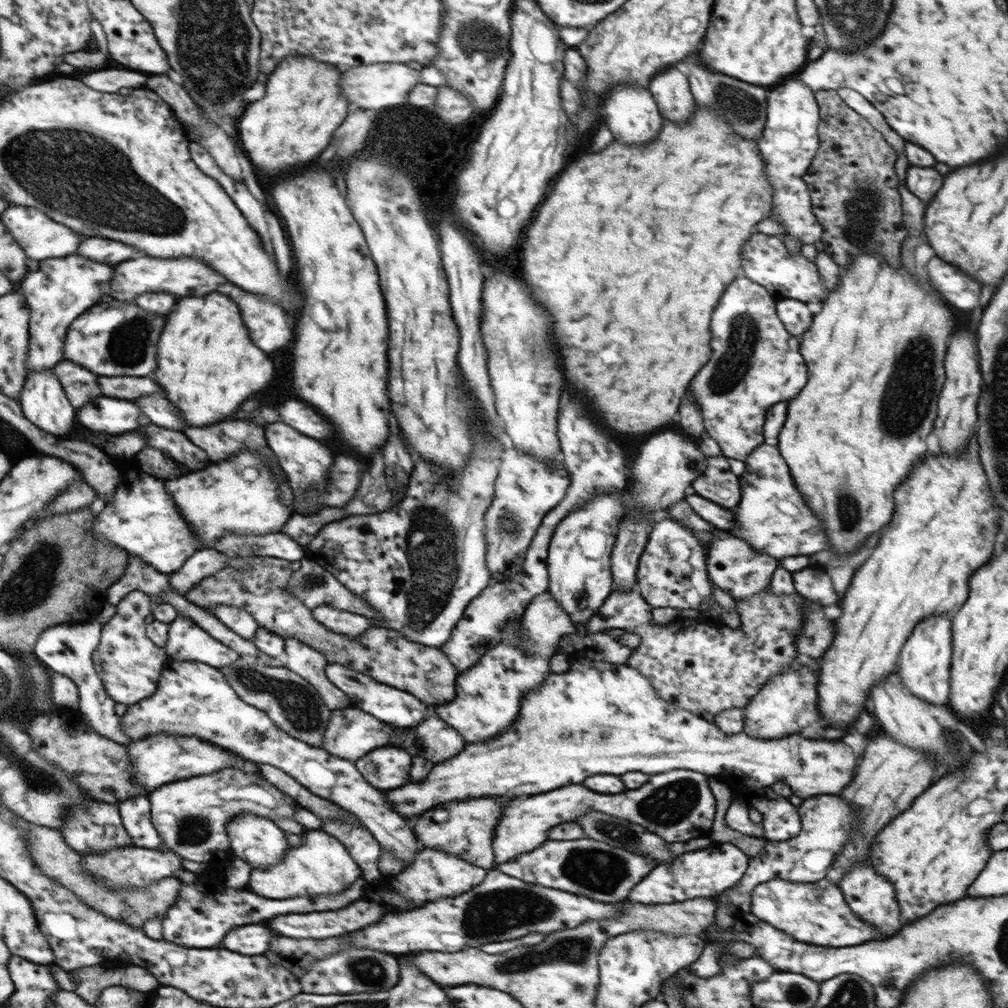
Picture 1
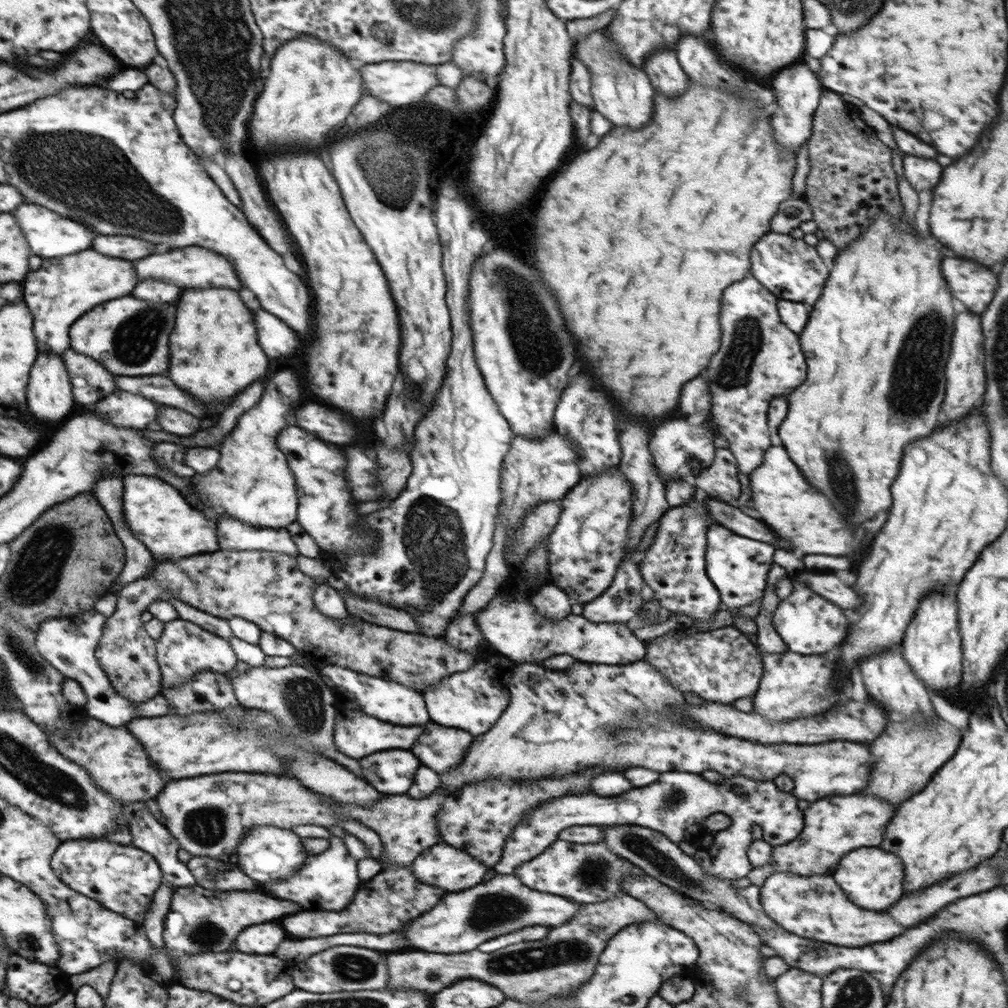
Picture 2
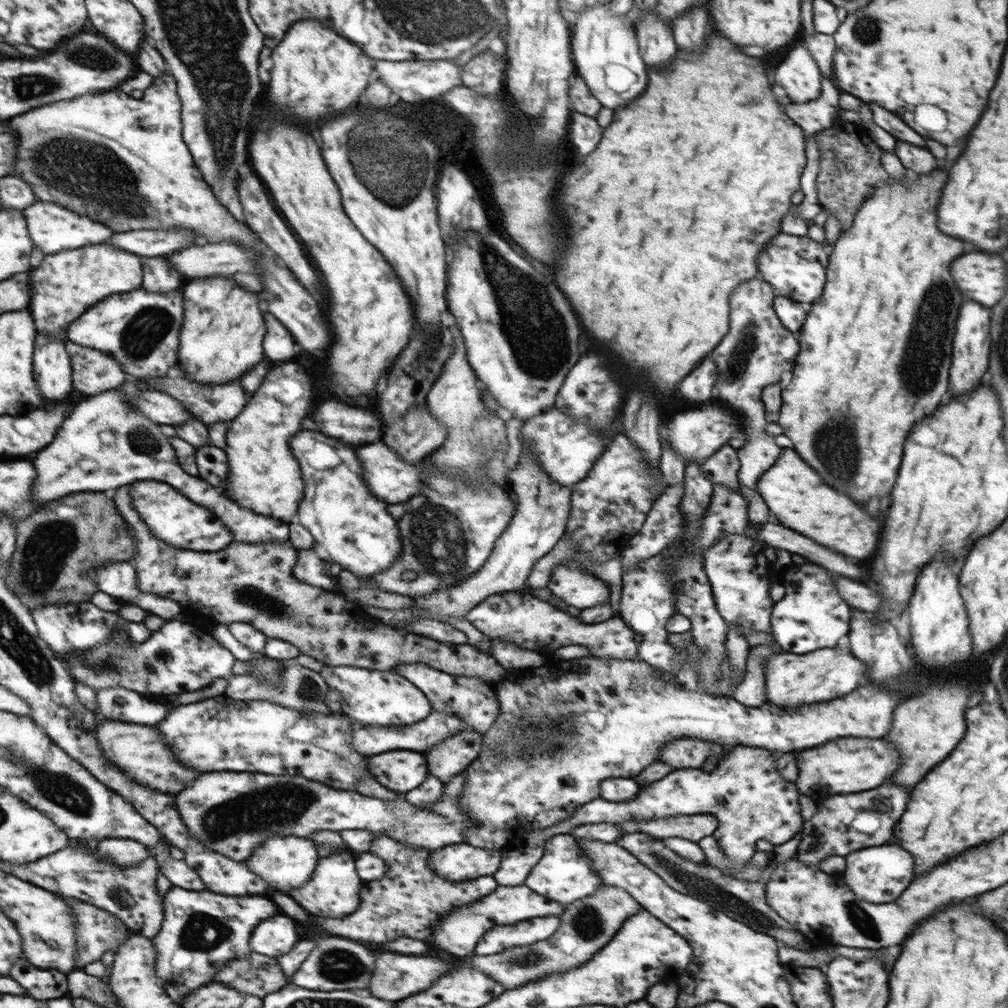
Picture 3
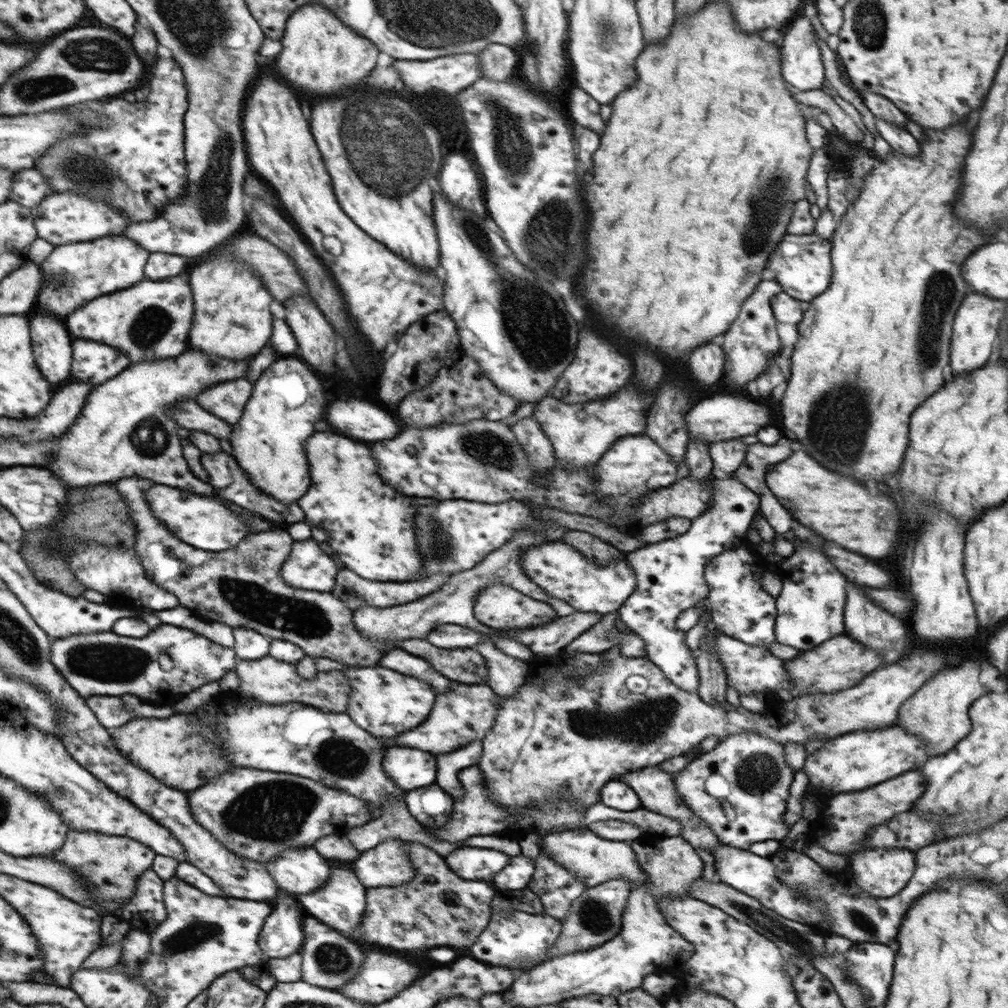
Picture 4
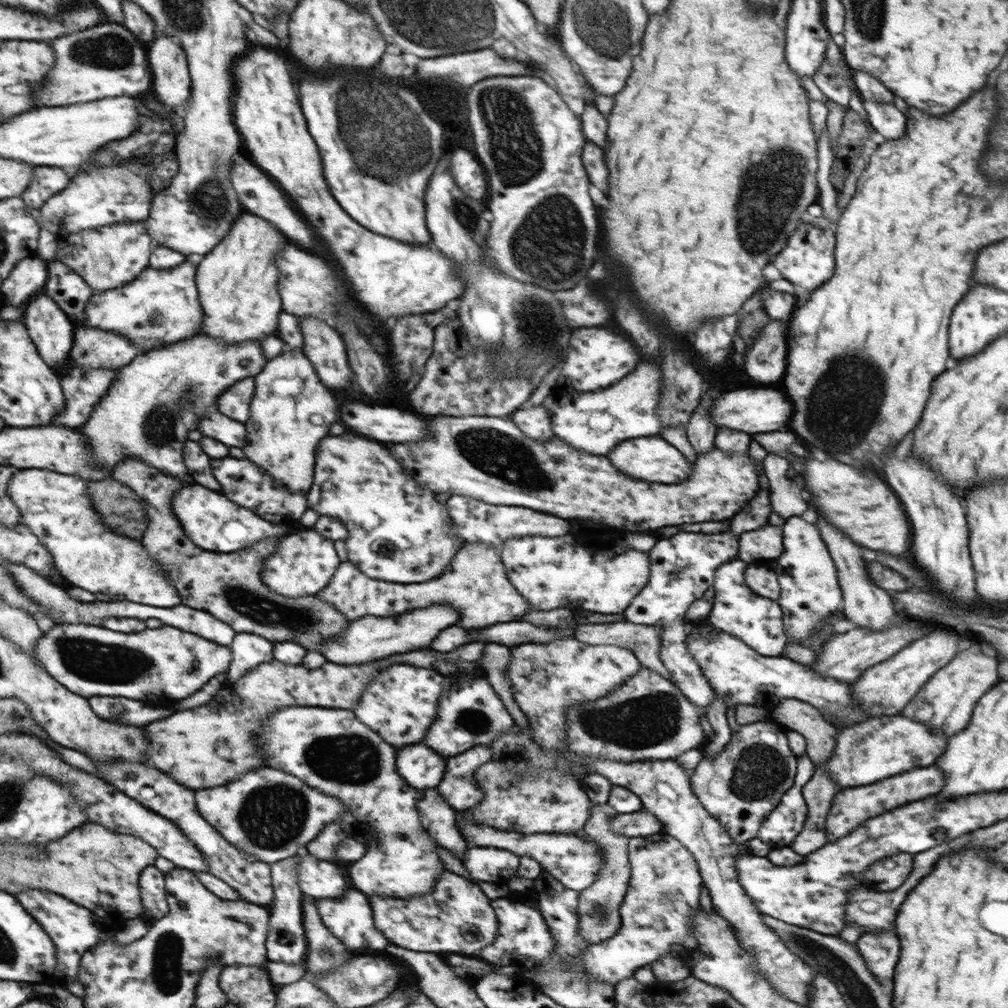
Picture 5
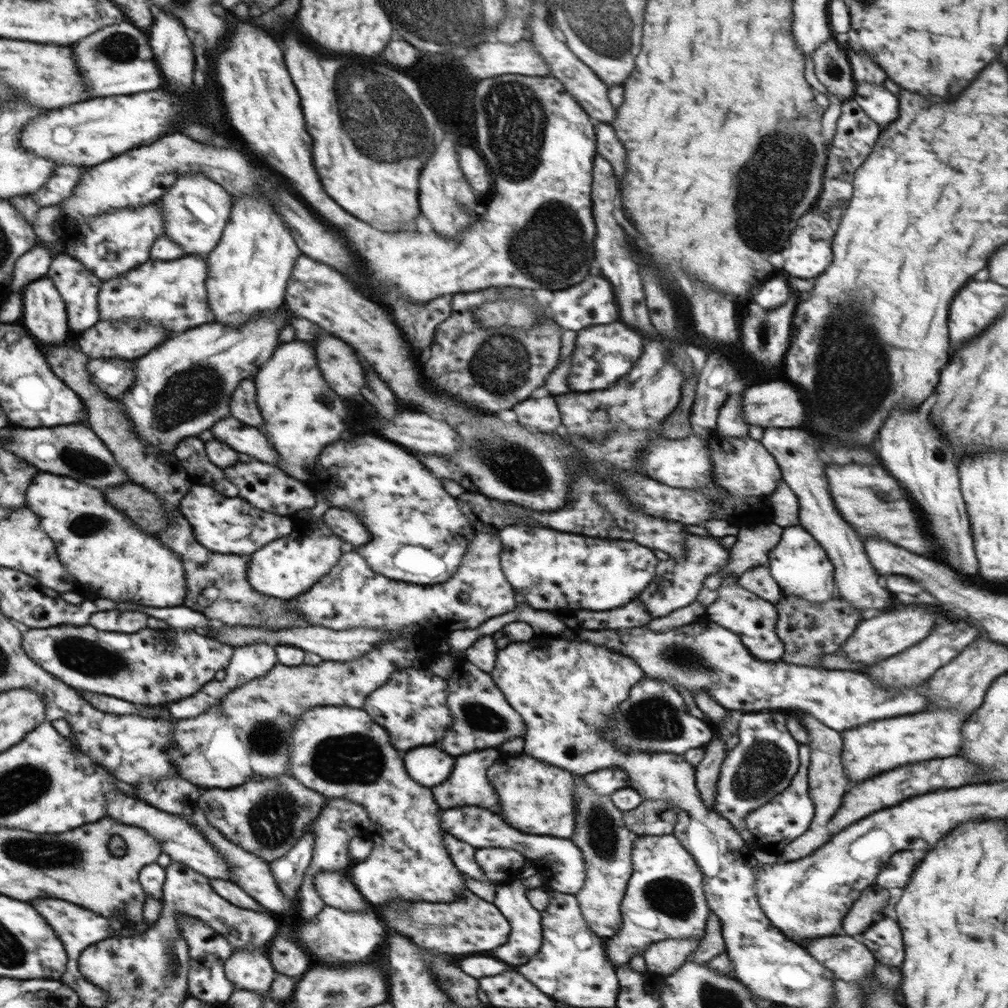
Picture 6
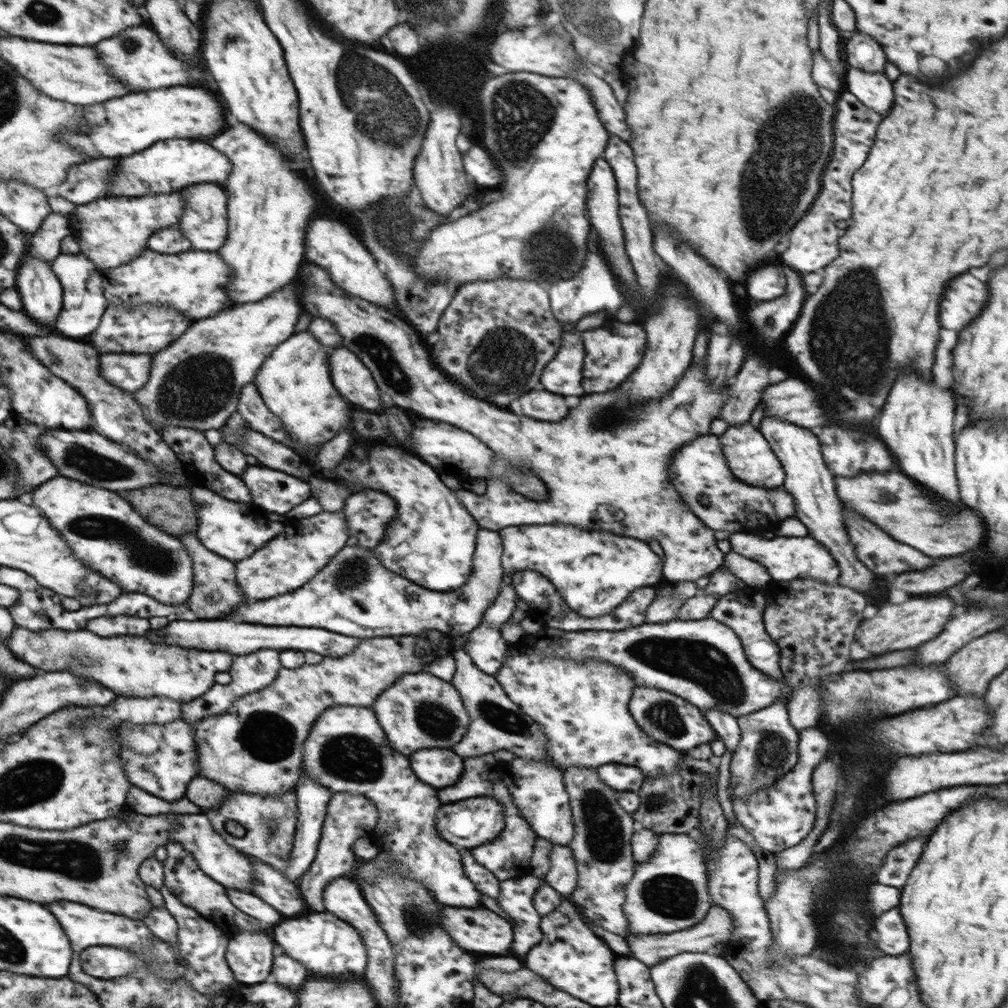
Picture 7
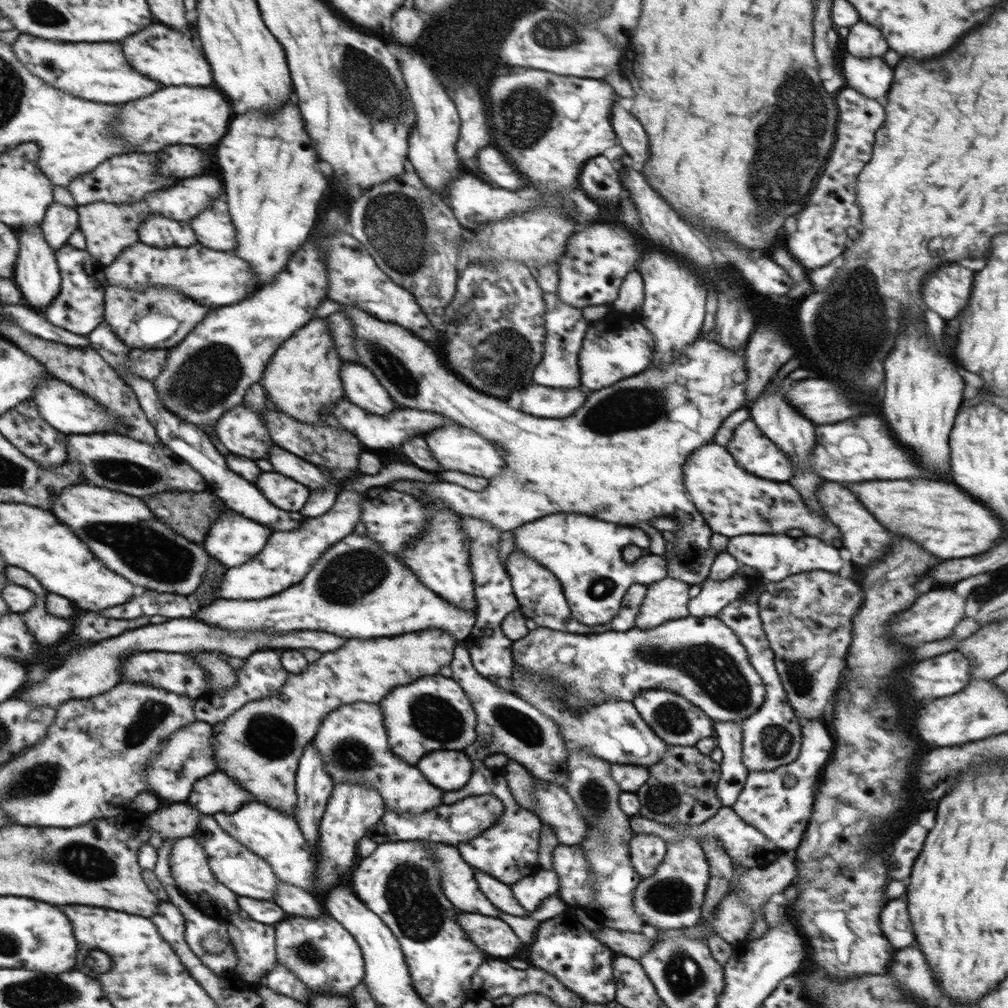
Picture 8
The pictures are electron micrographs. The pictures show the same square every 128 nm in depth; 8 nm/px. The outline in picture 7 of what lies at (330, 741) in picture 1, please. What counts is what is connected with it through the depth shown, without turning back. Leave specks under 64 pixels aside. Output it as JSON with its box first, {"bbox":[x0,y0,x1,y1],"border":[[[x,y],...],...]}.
{"bbox":[451,647,555,765],"border":[[[453,647],[451,655],[456,660],[456,672],[451,683],[456,687],[468,717],[468,732],[464,738],[454,745],[452,751],[458,756],[478,757],[486,754],[493,754],[497,750],[510,750],[516,757],[534,762],[555,765],[552,757],[548,755],[548,737],[544,735],[540,724],[529,717],[518,704],[512,702],[506,695],[502,685],[495,679],[495,675],[488,675],[482,672],[470,658],[470,655],[463,647]]]}

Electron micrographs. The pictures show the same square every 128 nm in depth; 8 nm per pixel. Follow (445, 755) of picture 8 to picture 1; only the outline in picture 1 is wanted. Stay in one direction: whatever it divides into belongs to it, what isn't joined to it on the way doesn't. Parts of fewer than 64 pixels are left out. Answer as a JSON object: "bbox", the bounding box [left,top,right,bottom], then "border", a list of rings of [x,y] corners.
{"bbox":[356,748,412,792],"border":[[[376,748],[360,758],[356,768],[372,786],[387,792],[410,780],[412,756],[400,748]]]}

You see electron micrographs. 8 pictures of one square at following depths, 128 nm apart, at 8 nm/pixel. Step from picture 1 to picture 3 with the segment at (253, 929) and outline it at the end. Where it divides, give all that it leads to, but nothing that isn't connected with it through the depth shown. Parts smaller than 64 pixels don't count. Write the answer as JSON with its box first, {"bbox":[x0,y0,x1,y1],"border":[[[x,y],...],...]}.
{"bbox":[252,916,298,958],"border":[[[272,916],[256,928],[256,936],[252,936],[252,948],[258,954],[278,958],[288,954],[298,942],[298,926],[288,916]]]}

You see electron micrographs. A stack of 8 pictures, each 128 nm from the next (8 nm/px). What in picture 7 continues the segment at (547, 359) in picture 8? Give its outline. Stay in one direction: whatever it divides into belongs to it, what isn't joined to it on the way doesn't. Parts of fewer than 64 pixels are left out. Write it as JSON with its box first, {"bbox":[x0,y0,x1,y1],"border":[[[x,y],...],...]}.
{"bbox":[540,323,585,398],"border":[[[561,323],[562,344],[558,347],[557,354],[552,357],[549,364],[542,370],[540,382],[542,386],[553,394],[564,398],[578,396],[582,398],[583,358],[585,356],[582,344],[581,331],[576,330],[576,323]]]}

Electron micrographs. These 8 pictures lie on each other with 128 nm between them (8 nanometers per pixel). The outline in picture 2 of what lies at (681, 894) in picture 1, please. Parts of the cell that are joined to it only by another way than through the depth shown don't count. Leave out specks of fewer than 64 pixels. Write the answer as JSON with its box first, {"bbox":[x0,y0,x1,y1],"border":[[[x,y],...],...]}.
{"bbox":[494,772,804,879],"border":[[[664,772],[660,774],[660,778],[648,786],[624,792],[616,798],[604,798],[604,796],[596,796],[596,794],[576,794],[570,792],[570,796],[564,798],[554,798],[548,804],[542,804],[538,810],[534,808],[534,814],[524,816],[528,820],[516,824],[516,828],[512,828],[513,832],[508,836],[506,844],[504,844],[504,852],[498,864],[495,865],[494,870],[500,875],[514,875],[518,864],[525,864],[528,860],[533,860],[548,846],[551,846],[558,838],[559,833],[566,830],[566,828],[575,826],[613,826],[613,825],[632,825],[641,826],[644,828],[651,828],[652,831],[660,832],[671,842],[676,844],[681,841],[689,840],[694,835],[704,833],[710,829],[712,818],[718,814],[724,814],[732,820],[732,823],[725,829],[714,831],[712,836],[711,846],[700,848],[696,855],[692,857],[696,863],[701,866],[705,874],[719,879],[738,879],[746,878],[753,870],[748,859],[748,850],[753,842],[752,826],[760,826],[764,835],[763,840],[769,843],[772,848],[789,844],[792,840],[800,835],[803,829],[804,815],[803,810],[798,807],[798,797],[794,796],[794,792],[784,791],[779,789],[774,784],[774,781],[756,781],[749,779],[740,773],[724,777],[722,783],[712,783],[701,774],[694,774],[691,772]]]}

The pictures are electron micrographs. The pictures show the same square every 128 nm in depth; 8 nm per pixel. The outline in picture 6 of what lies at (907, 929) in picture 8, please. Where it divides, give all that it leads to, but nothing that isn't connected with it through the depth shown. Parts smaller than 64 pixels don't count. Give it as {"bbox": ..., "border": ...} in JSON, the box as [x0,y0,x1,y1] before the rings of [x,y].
{"bbox":[853,918,904,966],"border":[[[884,918],[853,937],[868,947],[878,964],[901,966],[904,960],[904,941],[900,925],[892,918]]]}

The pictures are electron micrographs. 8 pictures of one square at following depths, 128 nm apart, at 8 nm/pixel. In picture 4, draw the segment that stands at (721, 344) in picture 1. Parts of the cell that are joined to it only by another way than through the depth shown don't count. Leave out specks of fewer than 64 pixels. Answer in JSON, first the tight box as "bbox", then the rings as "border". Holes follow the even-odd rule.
{"bbox":[720,279,796,534],"border":[[[774,279],[759,282],[758,288],[740,306],[736,320],[733,320],[730,328],[722,334],[724,342],[720,340],[720,344],[724,348],[726,360],[730,358],[728,360],[730,371],[726,371],[722,378],[728,376],[726,382],[732,384],[734,388],[742,388],[750,380],[754,380],[756,376],[763,374],[767,368],[767,362],[780,355],[783,346],[776,327],[776,318],[772,314],[771,300],[772,297],[781,292],[780,283]],[[779,440],[772,445],[761,442],[748,445],[743,465],[735,472],[738,480],[759,497],[759,511],[777,534],[790,531],[796,520],[769,490],[765,476],[768,465],[776,465],[793,453],[788,444],[791,441],[784,443]]]}

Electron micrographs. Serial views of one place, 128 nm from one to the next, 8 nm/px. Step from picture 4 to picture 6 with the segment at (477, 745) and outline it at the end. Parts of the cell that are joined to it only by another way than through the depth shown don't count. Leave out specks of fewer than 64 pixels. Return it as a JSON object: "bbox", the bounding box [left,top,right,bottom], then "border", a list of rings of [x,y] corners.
{"bbox":[432,748,502,813],"border":[[[497,748],[474,751],[456,757],[456,766],[454,766],[452,776],[450,776],[444,784],[432,788],[434,800],[438,803],[438,806],[440,806],[441,809],[446,809],[464,806],[464,804],[474,804],[474,806],[486,807],[490,810],[494,810],[495,813],[500,812],[498,793],[496,793],[496,789],[492,787],[492,784],[488,782],[486,772],[488,772],[488,768],[490,768],[494,762],[501,758],[502,755]]]}

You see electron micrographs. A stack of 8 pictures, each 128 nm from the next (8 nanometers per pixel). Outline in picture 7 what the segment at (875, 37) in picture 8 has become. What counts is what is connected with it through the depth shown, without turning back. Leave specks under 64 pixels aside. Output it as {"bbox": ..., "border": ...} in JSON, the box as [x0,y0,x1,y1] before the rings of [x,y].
{"bbox":[846,30,887,72],"border":[[[858,30],[846,42],[846,58],[851,67],[866,72],[884,71],[887,62],[880,43]]]}

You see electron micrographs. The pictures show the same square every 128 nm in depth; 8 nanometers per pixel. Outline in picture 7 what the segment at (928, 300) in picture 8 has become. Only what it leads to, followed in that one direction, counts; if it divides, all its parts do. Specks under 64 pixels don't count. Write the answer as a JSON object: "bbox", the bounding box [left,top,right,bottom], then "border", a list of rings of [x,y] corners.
{"bbox":[940,271,988,332],"border":[[[966,271],[948,282],[940,299],[940,326],[960,332],[988,303],[988,284]]]}

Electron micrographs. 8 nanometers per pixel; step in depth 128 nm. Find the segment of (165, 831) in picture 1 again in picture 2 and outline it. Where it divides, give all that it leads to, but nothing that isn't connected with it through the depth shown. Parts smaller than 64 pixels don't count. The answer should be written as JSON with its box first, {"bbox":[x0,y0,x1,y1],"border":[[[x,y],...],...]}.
{"bbox":[155,772,450,868],"border":[[[222,772],[222,774],[212,774],[212,776],[173,780],[163,788],[162,792],[159,792],[155,799],[158,801],[160,811],[164,813],[165,827],[172,834],[172,837],[178,840],[179,849],[186,850],[189,857],[208,855],[216,860],[238,864],[239,845],[243,843],[243,837],[251,831],[251,828],[275,826],[290,829],[305,825],[330,828],[330,826],[340,827],[340,822],[344,822],[344,820],[358,820],[381,838],[383,856],[378,859],[381,866],[385,868],[387,864],[391,864],[391,866],[403,868],[410,866],[424,850],[441,842],[436,814],[440,812],[442,800],[445,800],[446,796],[450,796],[450,790],[436,790],[432,796],[421,799],[384,795],[370,805],[354,805],[341,803],[332,797],[315,793],[296,777],[282,777],[272,773]]]}

